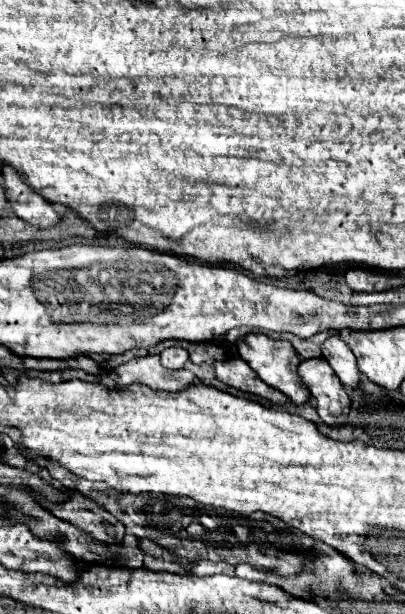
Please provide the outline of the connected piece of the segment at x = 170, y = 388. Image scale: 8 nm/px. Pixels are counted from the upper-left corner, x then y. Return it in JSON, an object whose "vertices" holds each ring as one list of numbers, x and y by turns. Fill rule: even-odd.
{"vertices":[[160,356,132,358,116,368,118,388,128,388,130,384,144,384,156,392,180,392,198,384,200,380,190,370,168,370,160,364]]}

